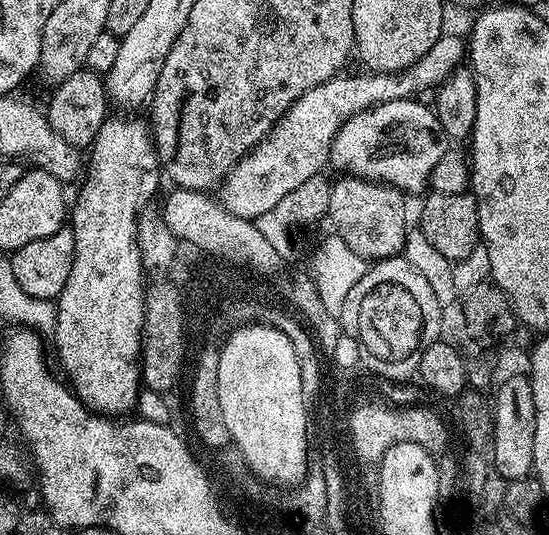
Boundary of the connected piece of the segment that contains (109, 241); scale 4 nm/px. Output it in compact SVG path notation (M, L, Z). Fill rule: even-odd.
M110 115L103 122L103 126L98 130L97 136L93 139L91 153L93 152L93 169L89 172L89 177L85 180L85 185L81 188L81 193L77 196L77 201L71 204L71 227L75 238L75 258L71 266L71 274L67 278L67 286L63 286L60 296L55 301L57 309L57 325L51 330L57 342L57 356L61 359L63 367L69 371L69 376L73 379L71 383L72 391L78 400L86 408L97 414L129 414L134 411L139 400L139 393L142 391L142 337L145 330L145 294L146 273L141 267L141 251L137 241L137 218L138 215L146 211L149 199L157 192L157 187L163 181L163 165L157 158L157 145L154 144L151 135L151 128L144 119L136 120L133 116L113 116Z

